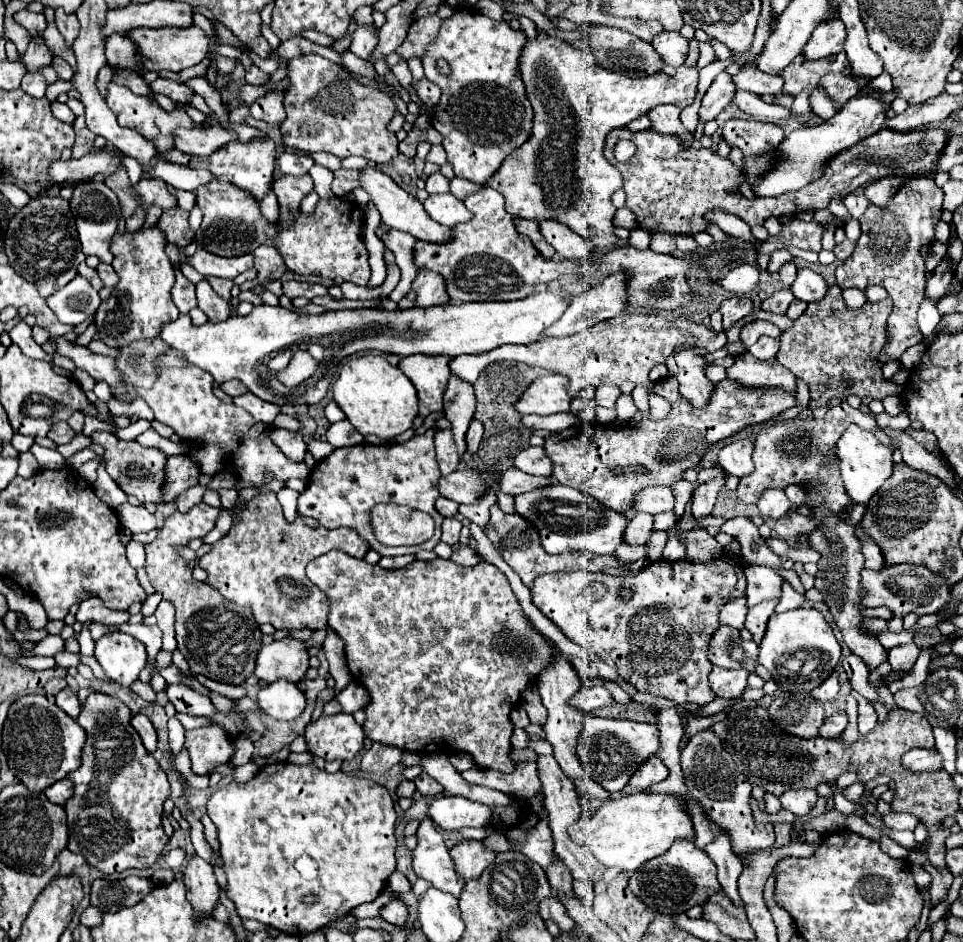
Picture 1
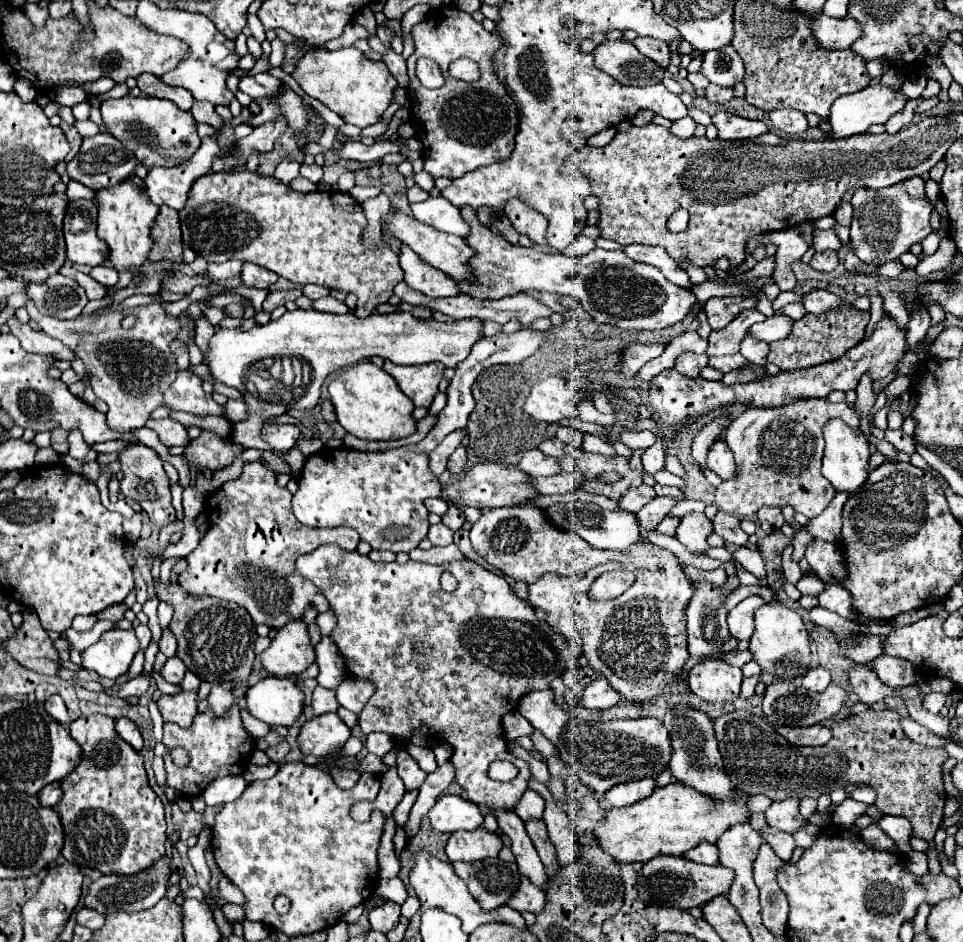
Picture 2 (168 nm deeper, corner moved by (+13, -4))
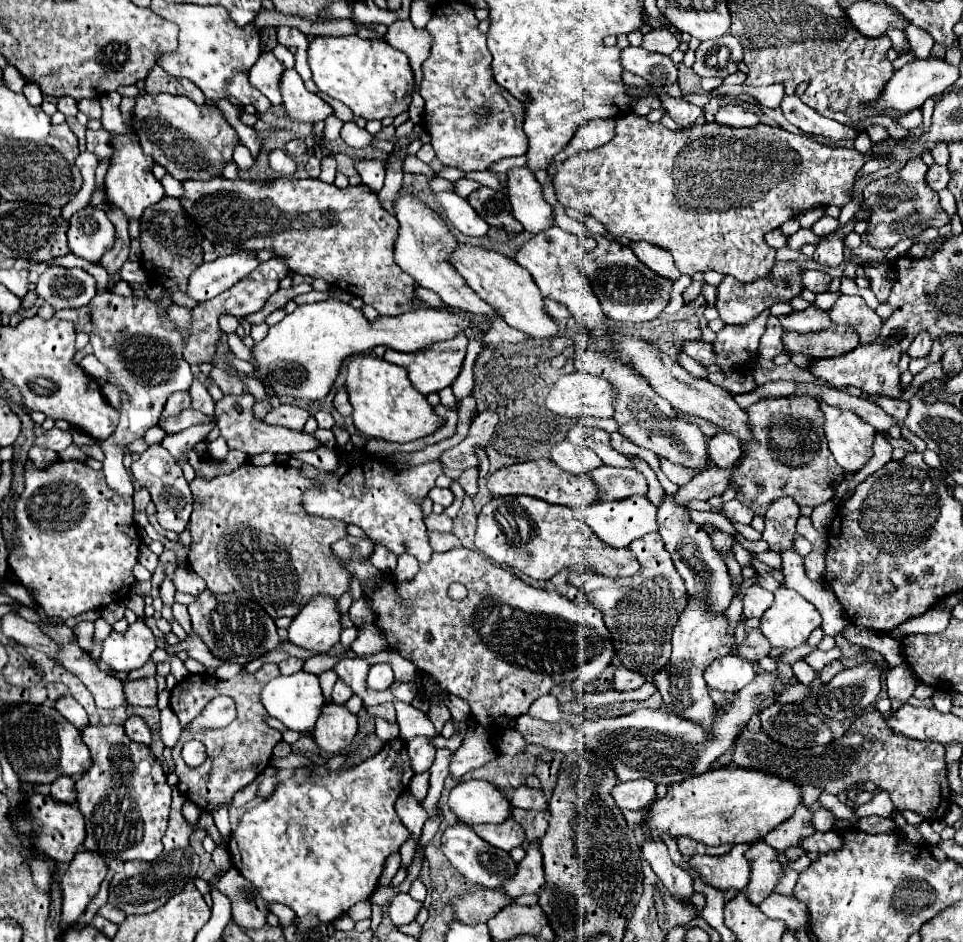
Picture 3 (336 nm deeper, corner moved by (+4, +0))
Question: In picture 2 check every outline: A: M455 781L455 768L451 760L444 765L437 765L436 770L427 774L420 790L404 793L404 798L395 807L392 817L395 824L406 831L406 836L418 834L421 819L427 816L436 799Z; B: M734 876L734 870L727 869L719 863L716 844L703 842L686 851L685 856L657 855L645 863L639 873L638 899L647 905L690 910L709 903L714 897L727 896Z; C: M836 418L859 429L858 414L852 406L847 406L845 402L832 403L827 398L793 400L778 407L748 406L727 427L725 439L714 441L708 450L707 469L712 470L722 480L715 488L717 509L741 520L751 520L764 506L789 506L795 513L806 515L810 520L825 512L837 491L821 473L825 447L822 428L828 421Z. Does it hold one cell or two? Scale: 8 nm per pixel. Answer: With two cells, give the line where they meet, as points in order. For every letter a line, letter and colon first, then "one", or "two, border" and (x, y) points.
A: two, border (419, 790), (409, 810), (409, 815), (403, 829)
B: two, border (684, 857), (703, 864), (713, 865), (718, 863)
C: two, border (724, 439), (724, 442), (733, 454), (735, 470), (731, 478), (722, 480)

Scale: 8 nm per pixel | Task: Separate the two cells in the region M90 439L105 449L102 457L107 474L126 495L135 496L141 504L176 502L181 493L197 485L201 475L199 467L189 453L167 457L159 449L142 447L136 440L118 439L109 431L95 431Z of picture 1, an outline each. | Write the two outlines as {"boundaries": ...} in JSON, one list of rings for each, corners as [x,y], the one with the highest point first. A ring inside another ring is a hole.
{"boundaries":[[[[95,431],[91,436],[93,443],[105,449],[103,461],[107,474],[119,485],[126,495],[133,495],[141,504],[160,503],[162,500],[161,488],[164,481],[164,468],[167,455],[156,448],[142,447],[136,440],[125,441],[118,439],[109,431]]],[[[189,453],[168,457],[164,468],[161,503],[176,502],[181,493],[197,485],[201,472]]]]}

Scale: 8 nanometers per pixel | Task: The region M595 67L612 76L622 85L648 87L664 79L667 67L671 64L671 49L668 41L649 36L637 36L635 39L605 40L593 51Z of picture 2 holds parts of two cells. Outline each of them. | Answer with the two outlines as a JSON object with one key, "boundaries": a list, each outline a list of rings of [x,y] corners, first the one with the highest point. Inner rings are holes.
{"boundaries":[[[[637,36],[630,42],[636,46],[639,53],[656,62],[664,70],[671,64],[671,49],[668,41],[654,39],[654,37],[649,36]]],[[[630,39],[605,40],[593,51],[595,67],[622,85],[648,87],[664,79],[663,67],[639,53]]]]}

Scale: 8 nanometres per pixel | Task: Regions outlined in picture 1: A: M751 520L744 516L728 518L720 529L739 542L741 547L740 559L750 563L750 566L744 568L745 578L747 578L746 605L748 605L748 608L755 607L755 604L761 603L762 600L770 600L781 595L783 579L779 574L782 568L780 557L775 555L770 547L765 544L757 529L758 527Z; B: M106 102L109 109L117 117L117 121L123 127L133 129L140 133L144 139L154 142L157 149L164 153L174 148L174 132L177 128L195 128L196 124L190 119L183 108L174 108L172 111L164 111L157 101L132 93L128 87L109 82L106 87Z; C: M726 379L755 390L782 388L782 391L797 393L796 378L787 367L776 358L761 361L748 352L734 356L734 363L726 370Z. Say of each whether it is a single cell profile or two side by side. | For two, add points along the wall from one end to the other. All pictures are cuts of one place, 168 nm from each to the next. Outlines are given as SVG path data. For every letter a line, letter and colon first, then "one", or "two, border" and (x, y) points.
A: two, border (750, 564), (769, 566), (778, 573)
B: one
C: one

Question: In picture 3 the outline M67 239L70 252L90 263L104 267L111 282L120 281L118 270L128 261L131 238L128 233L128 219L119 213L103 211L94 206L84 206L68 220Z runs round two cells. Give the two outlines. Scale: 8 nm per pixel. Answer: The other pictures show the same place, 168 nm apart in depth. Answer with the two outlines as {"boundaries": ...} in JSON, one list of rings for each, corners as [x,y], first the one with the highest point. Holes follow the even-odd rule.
{"boundaries":[[[[84,206],[68,220],[67,239],[70,252],[90,263],[99,263],[103,255],[115,246],[115,227],[108,217],[109,211],[94,206]]],[[[109,212],[108,217],[115,227],[115,246],[103,255],[98,264],[104,267],[111,282],[117,282],[120,281],[117,274],[119,268],[128,261],[131,238],[128,233],[128,219],[115,212]]]]}

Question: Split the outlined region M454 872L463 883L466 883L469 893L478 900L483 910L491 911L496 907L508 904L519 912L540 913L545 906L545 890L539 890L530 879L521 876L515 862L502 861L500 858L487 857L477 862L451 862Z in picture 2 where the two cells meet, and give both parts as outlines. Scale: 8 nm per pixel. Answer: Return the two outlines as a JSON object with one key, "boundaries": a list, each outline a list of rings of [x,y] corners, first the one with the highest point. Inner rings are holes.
{"boundaries":[[[[487,857],[477,862],[451,862],[454,872],[483,910],[505,906],[521,883],[521,873],[515,862]]],[[[521,876],[521,883],[514,891],[513,895],[509,897],[507,904],[512,909],[519,912],[532,912],[534,914],[540,913],[545,906],[545,890],[539,890],[530,879]]]]}

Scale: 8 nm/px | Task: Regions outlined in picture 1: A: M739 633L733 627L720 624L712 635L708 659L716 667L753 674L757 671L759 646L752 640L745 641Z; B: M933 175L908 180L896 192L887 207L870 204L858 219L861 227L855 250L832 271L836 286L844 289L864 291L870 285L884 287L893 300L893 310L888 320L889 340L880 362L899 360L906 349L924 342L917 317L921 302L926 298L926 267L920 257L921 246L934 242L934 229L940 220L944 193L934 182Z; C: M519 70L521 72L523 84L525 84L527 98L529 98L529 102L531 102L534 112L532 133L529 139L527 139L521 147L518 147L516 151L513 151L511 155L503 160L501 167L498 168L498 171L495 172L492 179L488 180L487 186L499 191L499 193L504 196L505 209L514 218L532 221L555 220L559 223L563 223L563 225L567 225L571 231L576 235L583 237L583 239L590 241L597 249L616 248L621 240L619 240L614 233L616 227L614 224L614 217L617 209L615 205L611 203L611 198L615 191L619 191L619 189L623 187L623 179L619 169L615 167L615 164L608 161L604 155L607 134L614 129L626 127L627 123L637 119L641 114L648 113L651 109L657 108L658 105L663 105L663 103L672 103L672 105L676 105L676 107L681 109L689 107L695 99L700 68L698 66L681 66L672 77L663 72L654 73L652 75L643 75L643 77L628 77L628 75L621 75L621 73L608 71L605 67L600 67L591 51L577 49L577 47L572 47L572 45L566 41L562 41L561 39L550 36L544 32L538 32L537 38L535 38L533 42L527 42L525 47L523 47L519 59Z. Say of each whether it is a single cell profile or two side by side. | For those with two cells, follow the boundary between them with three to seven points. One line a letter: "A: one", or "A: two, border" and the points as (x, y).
A: one
B: one
C: one

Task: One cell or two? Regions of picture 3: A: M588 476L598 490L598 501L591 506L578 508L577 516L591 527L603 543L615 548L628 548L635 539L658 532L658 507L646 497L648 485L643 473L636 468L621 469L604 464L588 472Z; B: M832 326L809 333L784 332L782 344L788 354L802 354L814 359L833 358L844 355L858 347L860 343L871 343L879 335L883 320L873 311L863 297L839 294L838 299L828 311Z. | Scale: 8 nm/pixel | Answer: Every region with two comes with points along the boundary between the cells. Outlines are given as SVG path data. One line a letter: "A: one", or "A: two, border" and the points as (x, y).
A: two, border (645, 495), (638, 493), (618, 500), (598, 500)
B: two, border (832, 322), (841, 325), (849, 324), (857, 333), (860, 342)

